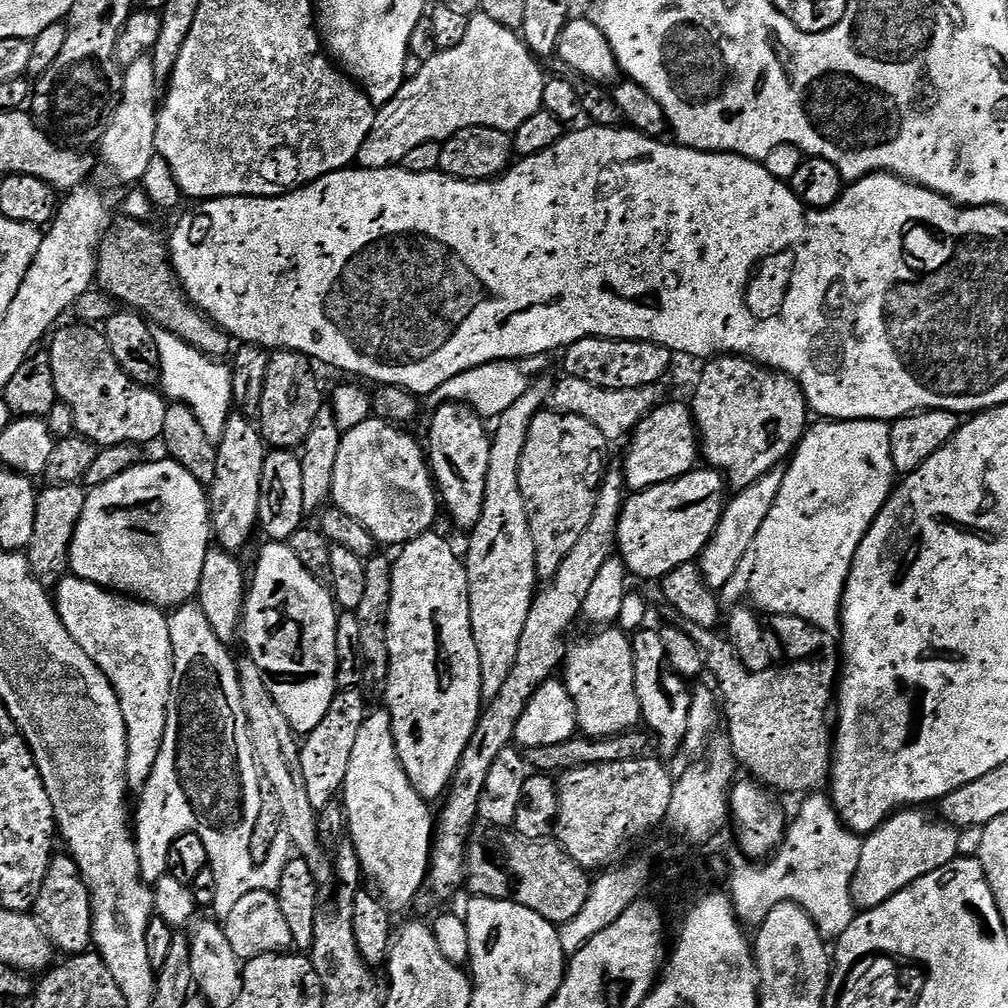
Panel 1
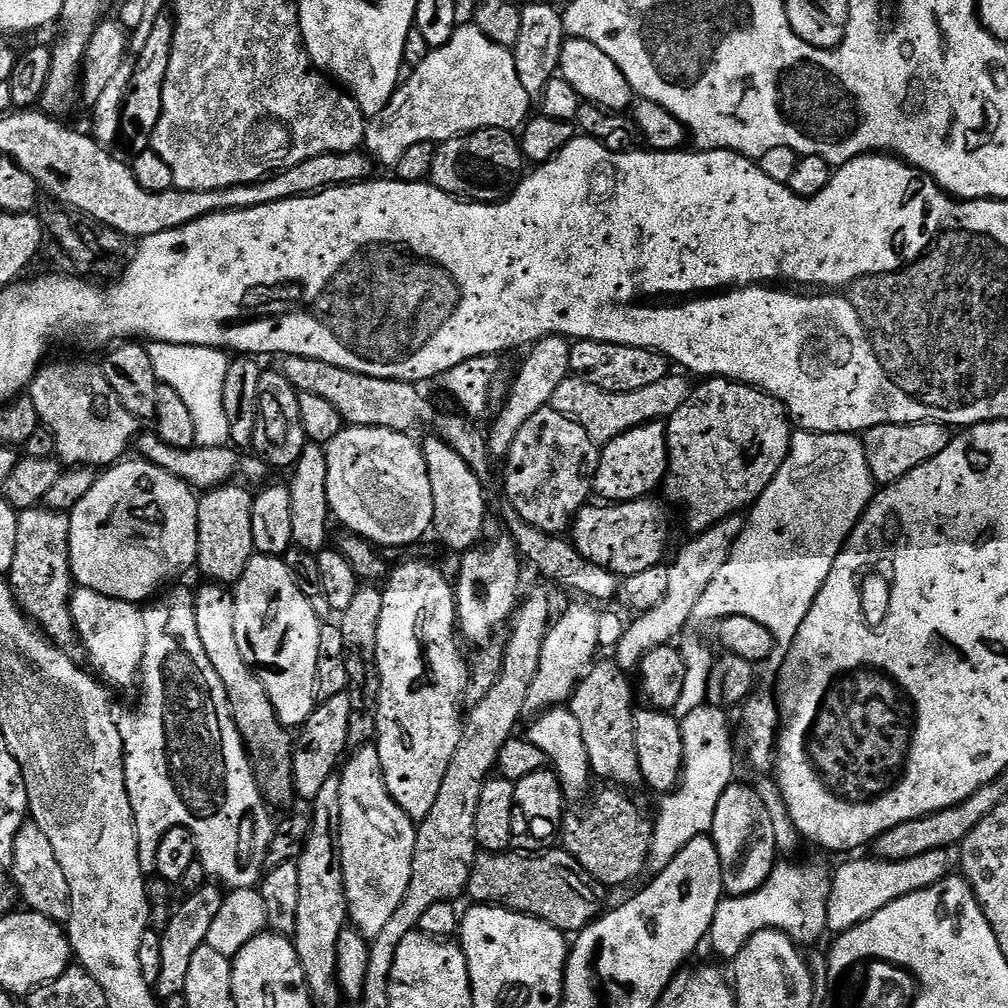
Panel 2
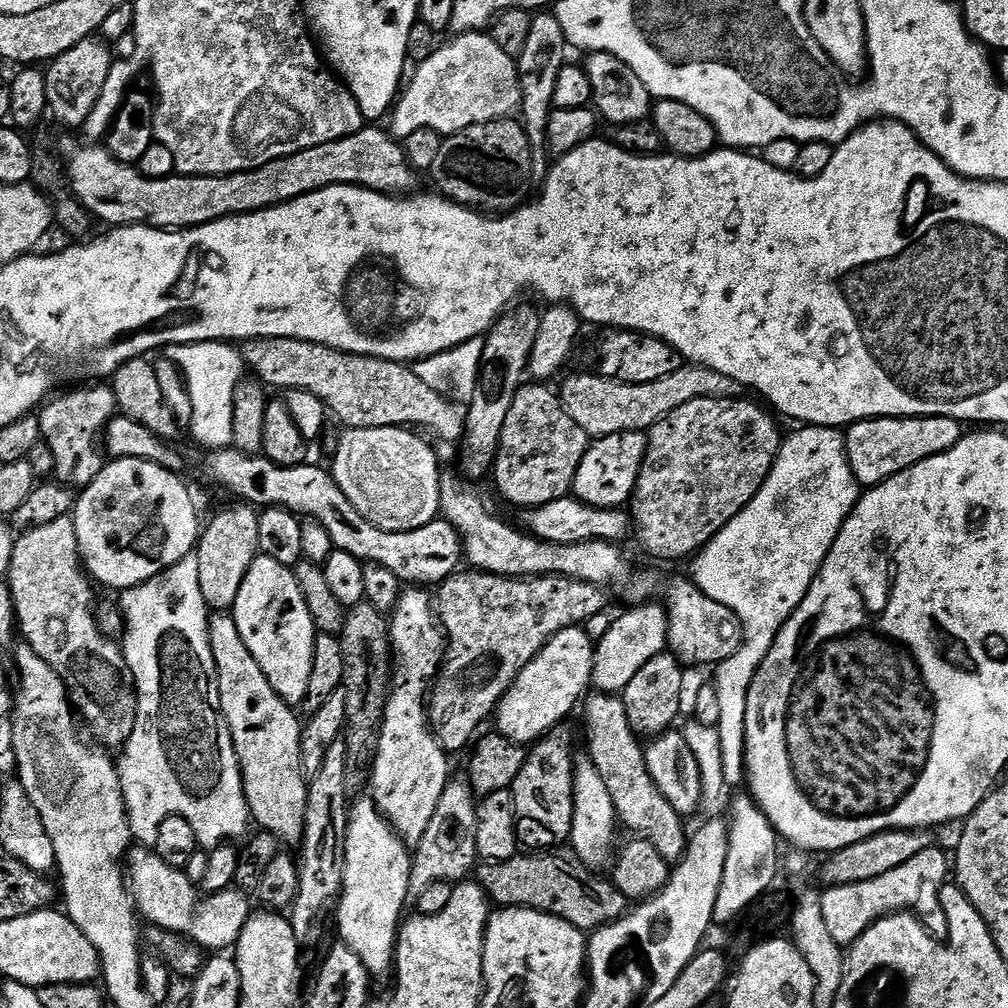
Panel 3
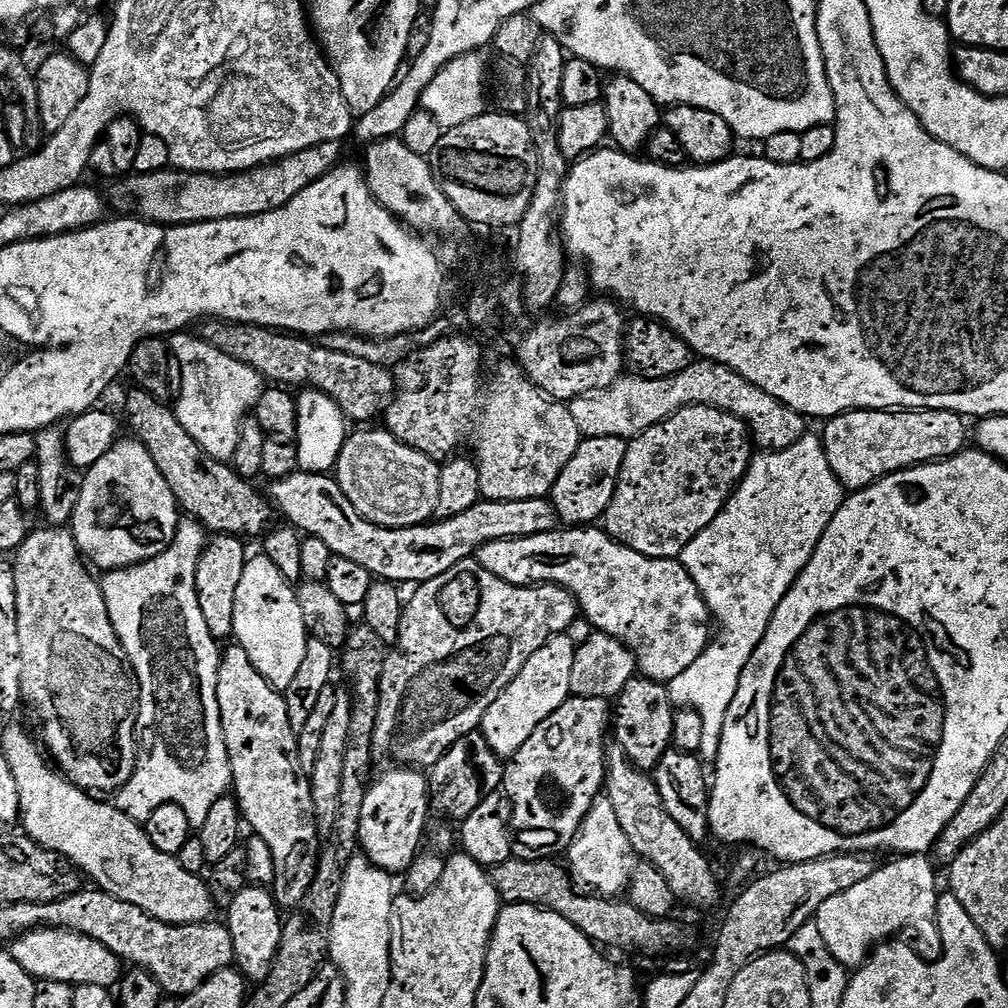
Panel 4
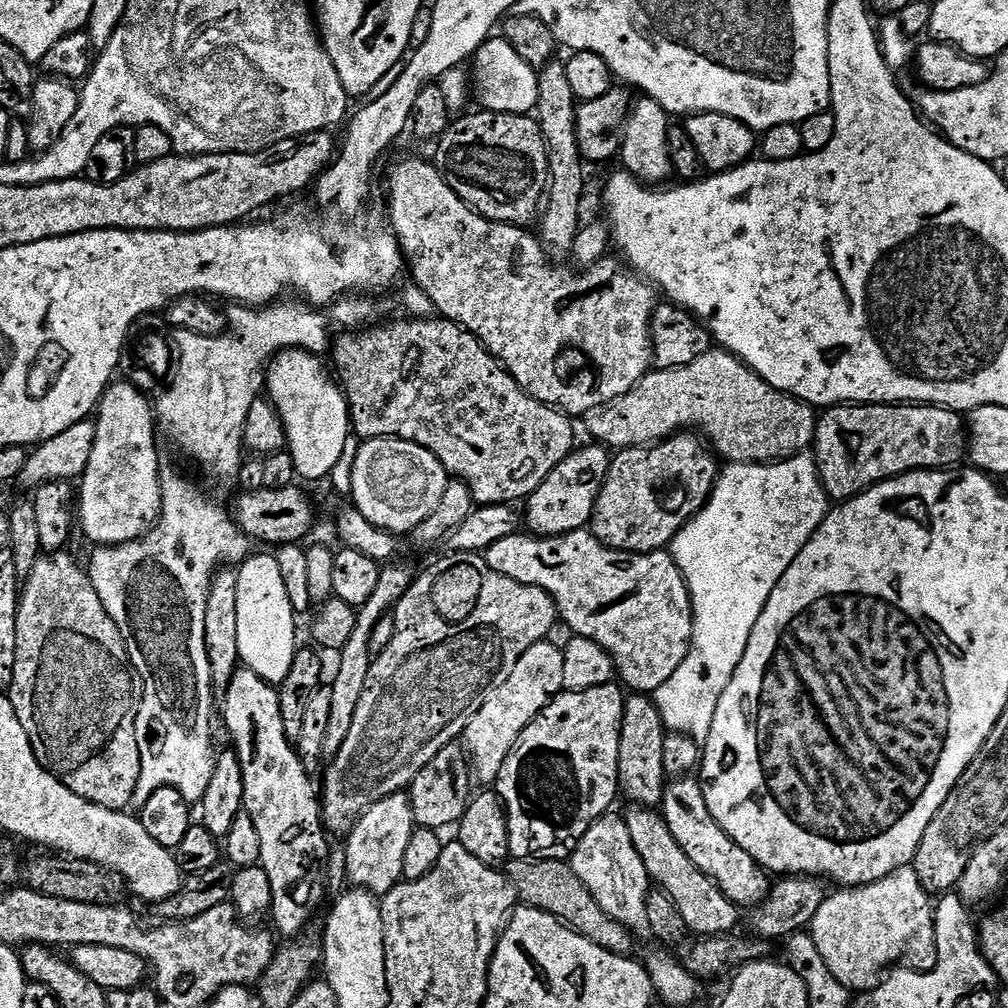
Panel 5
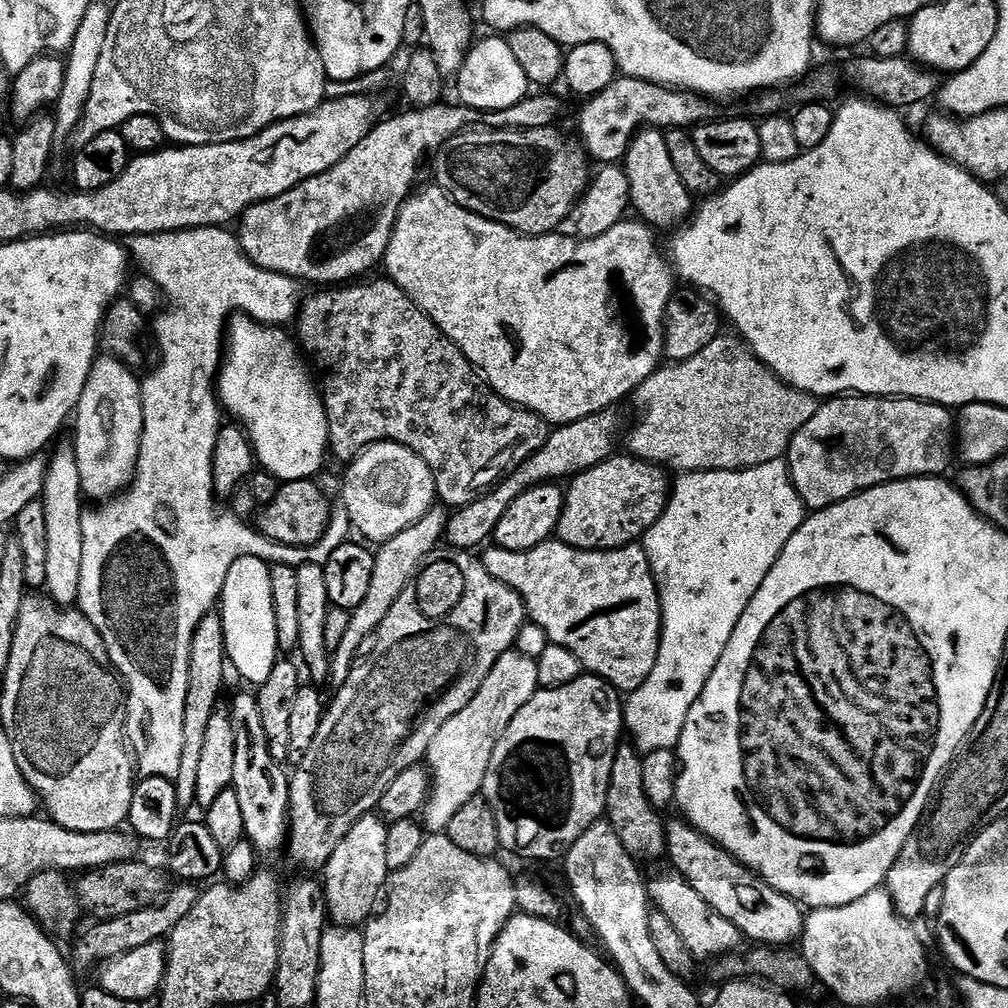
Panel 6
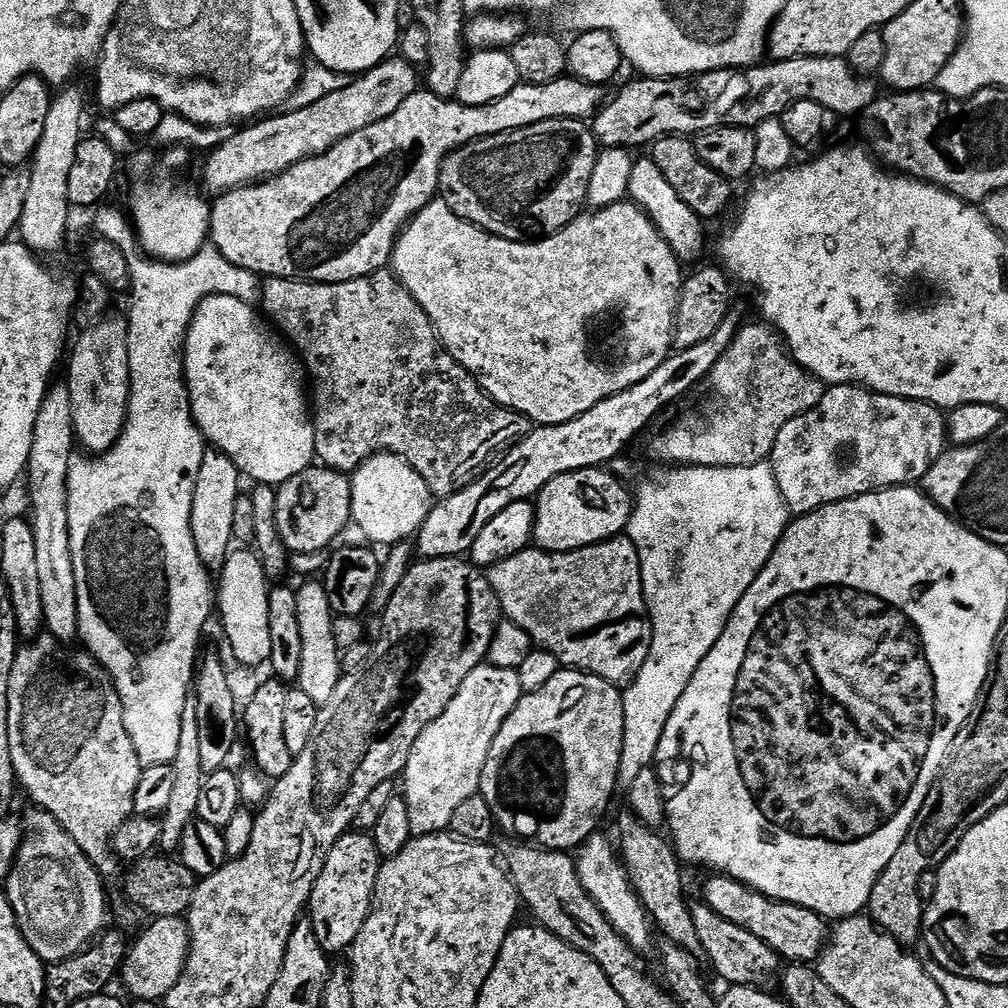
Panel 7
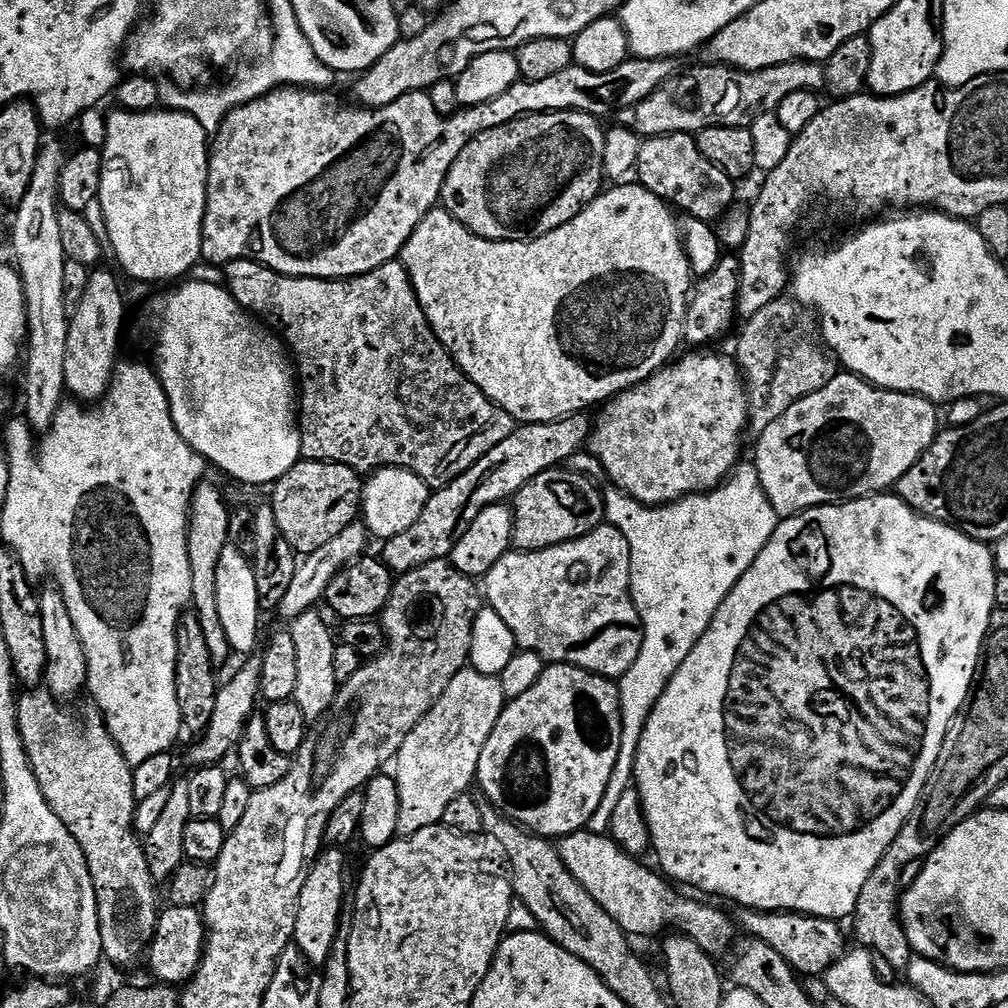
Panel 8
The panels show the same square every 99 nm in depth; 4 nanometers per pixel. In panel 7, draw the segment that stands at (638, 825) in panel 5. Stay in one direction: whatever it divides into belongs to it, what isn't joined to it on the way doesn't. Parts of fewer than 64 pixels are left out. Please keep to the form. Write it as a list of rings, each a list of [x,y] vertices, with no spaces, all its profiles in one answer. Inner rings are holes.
[[[703,902],[693,903],[690,910],[701,951],[705,957],[708,956],[715,972],[728,981],[726,983],[735,987],[764,988],[768,986],[768,982],[775,981],[775,973],[779,971],[782,962],[772,948],[766,946],[760,938],[755,938],[748,930],[726,921]]]

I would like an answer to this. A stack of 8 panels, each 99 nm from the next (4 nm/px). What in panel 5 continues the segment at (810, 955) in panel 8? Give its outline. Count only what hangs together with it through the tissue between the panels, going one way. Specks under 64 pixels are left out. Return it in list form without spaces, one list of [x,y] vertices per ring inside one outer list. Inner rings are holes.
[[[678,778],[663,789],[660,801],[660,813],[667,824],[667,829],[682,853],[690,860],[693,867],[706,879],[719,888],[720,892],[735,906],[742,904],[759,905],[770,886],[770,876],[756,863],[746,850],[742,850],[727,834],[705,815],[696,812],[695,806],[703,803],[703,789],[697,781]]]

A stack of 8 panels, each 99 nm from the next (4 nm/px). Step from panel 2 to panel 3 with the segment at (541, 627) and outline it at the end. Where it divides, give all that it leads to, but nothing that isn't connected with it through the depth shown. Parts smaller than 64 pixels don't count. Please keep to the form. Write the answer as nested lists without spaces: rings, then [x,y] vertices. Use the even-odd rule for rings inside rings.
[[[449,779],[442,790],[442,798],[438,798],[438,807],[430,818],[430,826],[426,826],[426,834],[422,834],[419,843],[415,845],[408,886],[411,899],[417,900],[432,883],[454,884],[463,881],[477,863],[475,835],[478,831],[478,800],[471,787],[463,779],[460,780]]]

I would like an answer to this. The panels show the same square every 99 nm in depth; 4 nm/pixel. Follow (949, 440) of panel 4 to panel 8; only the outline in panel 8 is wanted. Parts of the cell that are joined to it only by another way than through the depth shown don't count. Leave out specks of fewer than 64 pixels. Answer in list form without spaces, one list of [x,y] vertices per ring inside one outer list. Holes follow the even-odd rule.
[[[847,370],[841,371],[829,384],[822,386],[822,390],[794,402],[794,406],[790,406],[790,410],[786,410],[782,418],[770,422],[770,426],[766,426],[766,430],[759,433],[757,440],[760,441],[756,444],[754,463],[758,470],[758,478],[762,482],[762,490],[766,490],[766,498],[770,498],[770,506],[774,506],[777,517],[787,518],[797,516],[807,508],[821,508],[823,504],[842,504],[846,500],[858,500],[862,496],[887,493],[899,482],[902,474],[906,474],[906,470],[910,470],[910,466],[914,466],[914,462],[918,462],[918,458],[922,458],[922,454],[926,454],[926,450],[930,450],[930,446],[936,441],[942,428],[941,417],[936,417],[936,411],[937,405],[925,396],[915,396],[909,392],[887,392],[885,388],[878,388],[860,376],[853,376]]]

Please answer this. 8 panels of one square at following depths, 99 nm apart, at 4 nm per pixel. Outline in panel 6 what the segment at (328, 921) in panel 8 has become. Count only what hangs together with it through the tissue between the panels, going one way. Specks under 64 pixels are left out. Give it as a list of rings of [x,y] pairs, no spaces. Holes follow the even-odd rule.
[[[369,814],[351,824],[341,835],[338,850],[334,850],[330,862],[322,869],[324,902],[328,906],[328,919],[333,925],[359,929],[367,925],[377,911],[390,875],[386,860],[388,831],[389,825],[379,815]]]

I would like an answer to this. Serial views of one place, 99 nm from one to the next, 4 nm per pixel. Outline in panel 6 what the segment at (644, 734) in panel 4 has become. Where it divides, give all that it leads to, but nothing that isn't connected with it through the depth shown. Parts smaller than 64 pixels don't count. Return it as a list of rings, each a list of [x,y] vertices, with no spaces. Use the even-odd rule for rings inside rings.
[[[622,744],[616,752],[614,767],[611,771],[611,782],[607,790],[606,820],[615,830],[624,849],[637,862],[656,860],[667,853],[667,827],[662,822],[661,813],[649,802],[645,794],[643,778],[643,757],[633,746]]]

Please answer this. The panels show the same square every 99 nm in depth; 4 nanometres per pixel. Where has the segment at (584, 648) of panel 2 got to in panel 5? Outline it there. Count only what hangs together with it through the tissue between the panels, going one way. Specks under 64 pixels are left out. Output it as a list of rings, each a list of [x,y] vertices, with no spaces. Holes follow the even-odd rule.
[[[548,643],[530,646],[526,654],[517,656],[507,669],[508,677],[506,672],[503,679],[479,701],[478,707],[467,717],[469,720],[464,728],[464,740],[468,743],[468,752],[474,763],[488,764],[489,773],[494,774],[500,769],[500,763],[512,748],[512,743],[520,737],[524,727],[548,705],[557,691],[561,649]]]

